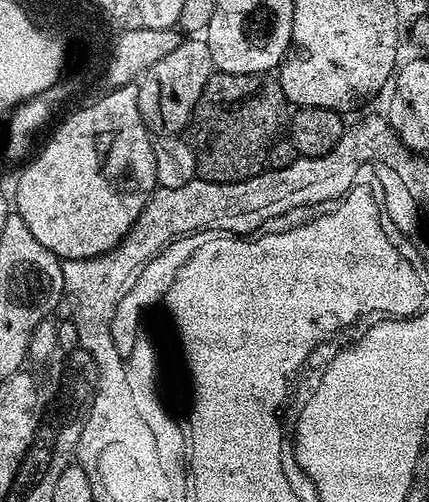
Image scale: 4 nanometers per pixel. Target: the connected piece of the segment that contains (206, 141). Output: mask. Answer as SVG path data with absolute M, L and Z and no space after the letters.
M216 71L206 81L186 131L192 144L196 170L204 171L204 175L212 175L212 179L244 179L244 175L252 175L252 171L256 171L260 164L260 158L263 158L268 139L276 133L277 127L284 127L277 118L284 116L284 103L287 100L275 74L231 75L225 71Z

